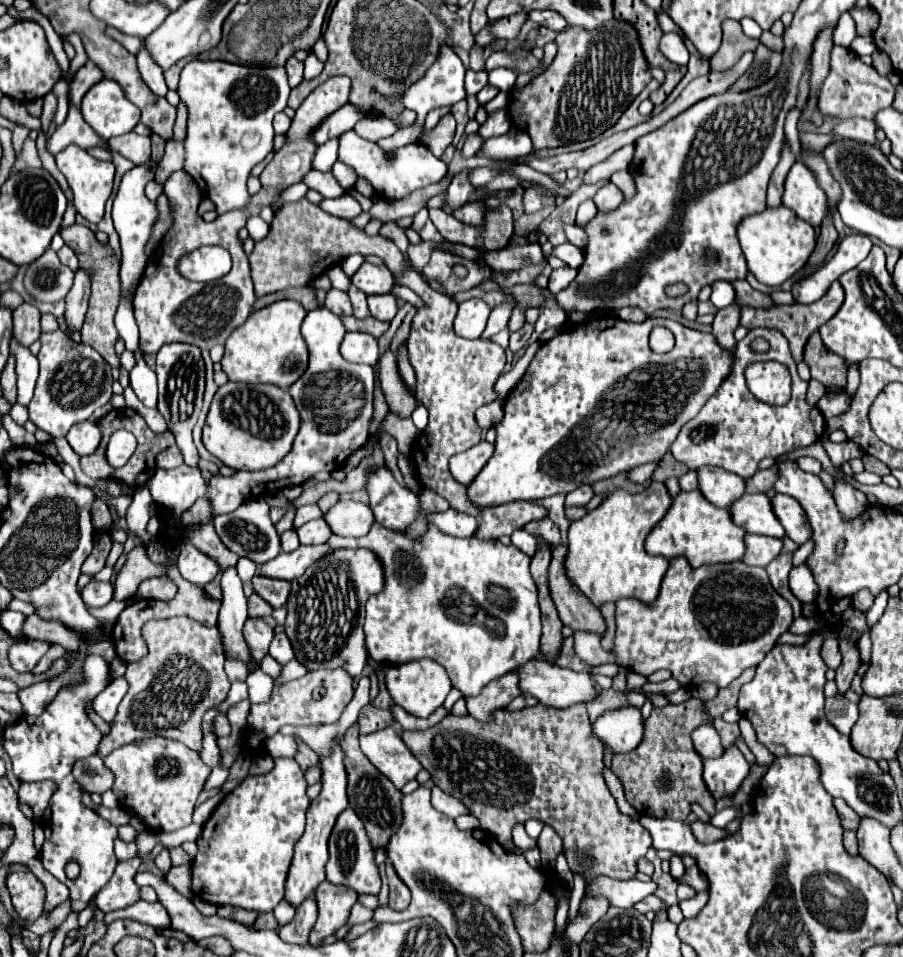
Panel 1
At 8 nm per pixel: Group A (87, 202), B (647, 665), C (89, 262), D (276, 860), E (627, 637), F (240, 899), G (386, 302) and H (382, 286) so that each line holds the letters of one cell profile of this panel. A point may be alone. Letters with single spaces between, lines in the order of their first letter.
A
B E
C
D F
G
H

